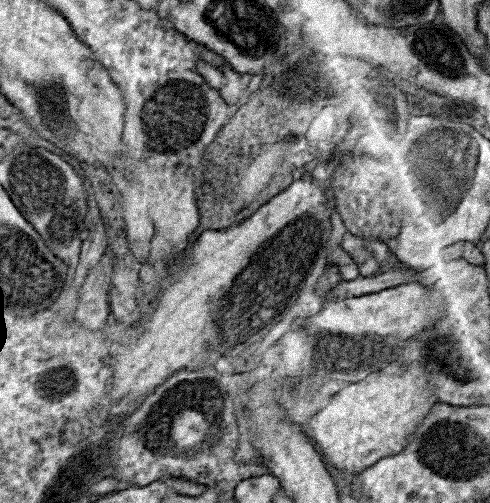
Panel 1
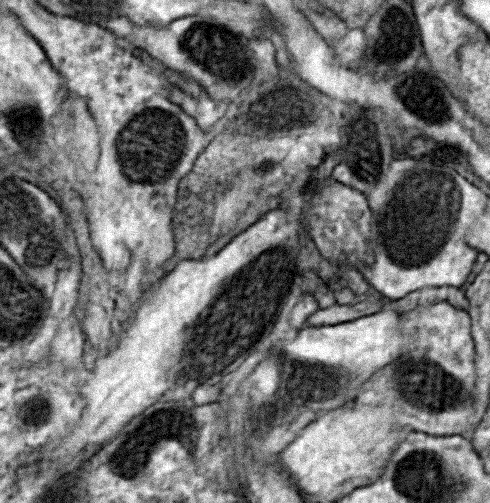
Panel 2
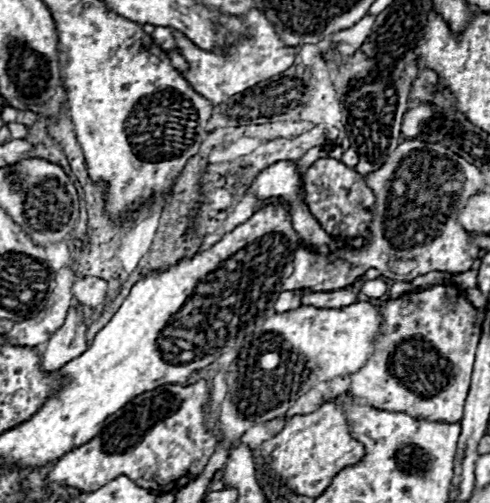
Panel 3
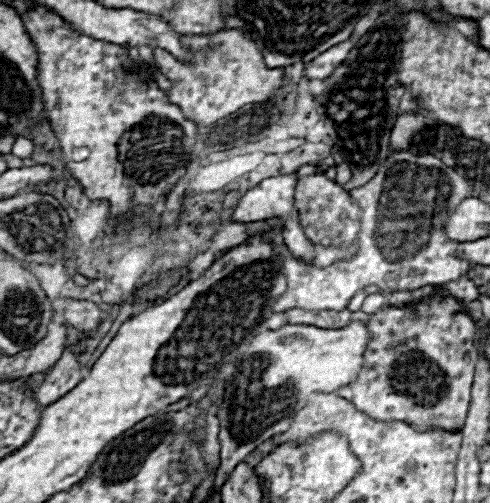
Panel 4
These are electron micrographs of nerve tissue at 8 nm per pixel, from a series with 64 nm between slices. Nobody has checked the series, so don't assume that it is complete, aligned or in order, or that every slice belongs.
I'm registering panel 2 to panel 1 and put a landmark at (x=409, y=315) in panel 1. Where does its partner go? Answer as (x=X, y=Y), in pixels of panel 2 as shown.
(x=385, y=344)

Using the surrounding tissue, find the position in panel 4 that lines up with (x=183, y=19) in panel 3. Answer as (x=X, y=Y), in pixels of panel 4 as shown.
(x=169, y=42)

